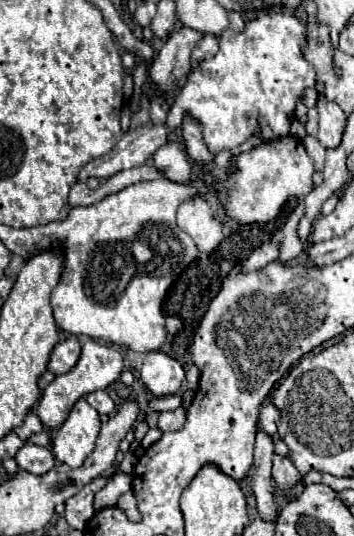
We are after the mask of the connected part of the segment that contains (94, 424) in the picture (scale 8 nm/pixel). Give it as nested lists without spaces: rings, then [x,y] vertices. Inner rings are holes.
[[[78,399],[52,439],[52,453],[60,463],[80,467],[92,453],[100,433],[100,415],[86,399]]]

